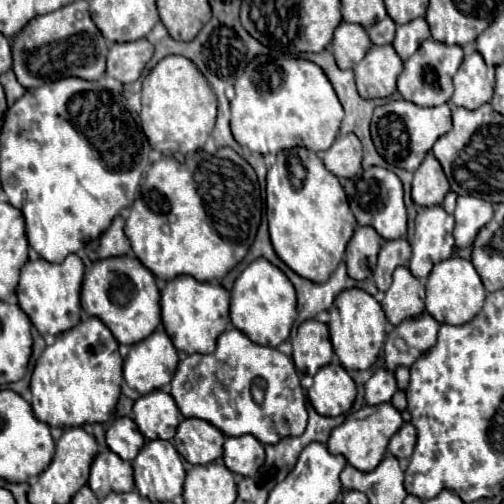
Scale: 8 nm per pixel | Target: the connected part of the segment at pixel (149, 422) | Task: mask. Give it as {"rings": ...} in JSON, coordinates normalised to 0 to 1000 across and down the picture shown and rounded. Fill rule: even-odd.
{"rings":[[[319,772],[280,784],[264,804],[264,831],[292,871],[343,871],[359,835],[343,788]]]}

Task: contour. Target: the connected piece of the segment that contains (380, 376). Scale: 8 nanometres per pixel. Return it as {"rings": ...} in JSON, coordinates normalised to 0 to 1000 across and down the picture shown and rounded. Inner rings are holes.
{"rings":[[[748,732],[744,744],[724,760],[724,800],[728,804],[756,804],[772,800],[788,776],[784,744],[768,732]]]}

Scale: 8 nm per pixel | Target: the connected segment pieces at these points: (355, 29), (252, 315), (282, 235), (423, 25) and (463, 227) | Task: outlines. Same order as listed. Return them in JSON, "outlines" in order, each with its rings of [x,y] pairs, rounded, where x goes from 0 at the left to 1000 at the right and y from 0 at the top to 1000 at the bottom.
{"outlines":[[[[677,46],[665,58],[665,73],[657,89],[661,89],[661,113],[673,137],[696,137],[724,113],[724,105],[736,93],[736,81],[728,73],[728,62],[716,50]]],[[[522,510],[494,522],[458,573],[458,641],[510,685],[550,688],[573,669],[585,633],[589,633],[585,573],[577,558],[565,550],[565,542]]],[[[605,292],[558,300],[530,343],[526,407],[538,482],[554,514],[613,558],[649,558],[677,522],[685,490],[708,450],[673,355]]],[[[823,38],[823,42],[815,42],[815,46],[804,46],[804,50],[792,50],[792,54],[788,54],[788,69],[784,69],[780,93],[784,93],[784,101],[792,105],[792,113],[804,121],[808,113],[815,113],[815,109],[823,105],[823,97],[827,97],[843,77],[851,77],[847,42],[843,42],[843,38]]],[[[911,391],[903,415],[903,486],[935,490],[946,458],[966,446],[978,431],[978,411],[970,399],[950,391]]]]}

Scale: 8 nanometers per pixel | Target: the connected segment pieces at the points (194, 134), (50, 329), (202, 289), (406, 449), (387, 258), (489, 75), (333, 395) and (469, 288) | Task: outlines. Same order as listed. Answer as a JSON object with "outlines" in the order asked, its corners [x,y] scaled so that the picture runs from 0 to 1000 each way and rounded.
{"outlines":[[[[335,109],[319,117],[312,133],[288,153],[280,192],[280,252],[304,296],[327,280],[347,284],[351,300],[359,304],[379,304],[407,288],[427,248],[431,200],[387,125],[359,109]]],[[[137,506],[125,522],[93,522],[89,514],[54,518],[42,534],[42,558],[34,567],[36,603],[81,665],[117,665],[145,653],[161,633],[157,577],[165,558],[165,522],[153,506]]],[[[371,546],[347,550],[331,558],[331,569],[319,577],[319,629],[351,696],[403,704],[423,700],[431,669],[454,641],[454,577],[438,565],[399,562]]],[[[800,839],[800,847],[780,863],[780,871],[772,875],[768,899],[776,907],[815,907],[819,891],[823,891],[823,875],[827,875],[827,855],[815,839]]],[[[804,474],[764,478],[752,502],[752,522],[740,538],[744,565],[752,577],[768,577],[776,569],[776,546],[788,530],[808,530],[808,518],[815,514],[815,486]]],[[[935,105],[919,117],[907,149],[899,153],[903,185],[899,204],[923,216],[946,216],[958,204],[970,204],[982,177],[982,149],[978,137],[962,129],[950,105]]],[[[657,716],[641,732],[633,732],[625,760],[609,776],[609,784],[633,823],[669,827],[696,812],[704,796],[704,760],[673,724],[673,716]]],[[[887,514],[875,518],[871,526],[863,526],[863,534],[851,542],[847,554],[847,617],[855,621],[855,629],[863,629],[863,637],[871,637],[875,645],[919,645],[927,637],[935,637],[958,609],[966,589],[966,577],[942,538],[942,530],[935,526],[935,518],[927,514]]]]}

